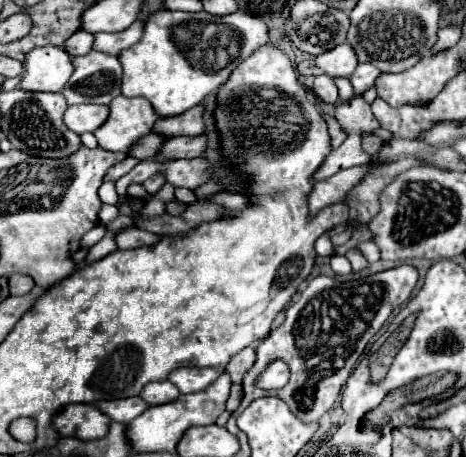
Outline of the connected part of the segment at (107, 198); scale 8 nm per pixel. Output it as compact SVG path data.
M104 181L98 193L100 193L100 199L104 203L112 203L112 205L118 203L118 193L116 193L116 187L114 187L114 181Z

